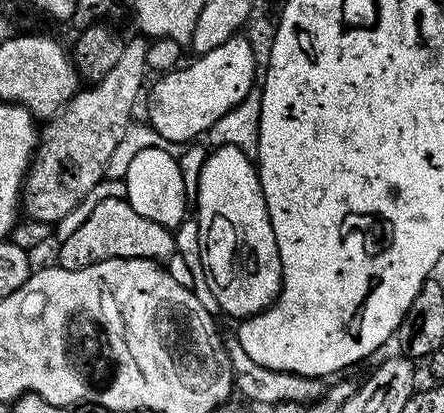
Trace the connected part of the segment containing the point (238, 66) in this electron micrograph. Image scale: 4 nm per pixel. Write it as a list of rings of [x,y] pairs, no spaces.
[[[232,37],[207,54],[197,55],[191,66],[183,65],[159,77],[162,79],[150,90],[148,124],[161,136],[163,143],[186,142],[197,134],[205,135],[224,112],[240,104],[240,100],[255,89],[254,50],[249,40],[242,37]]]

